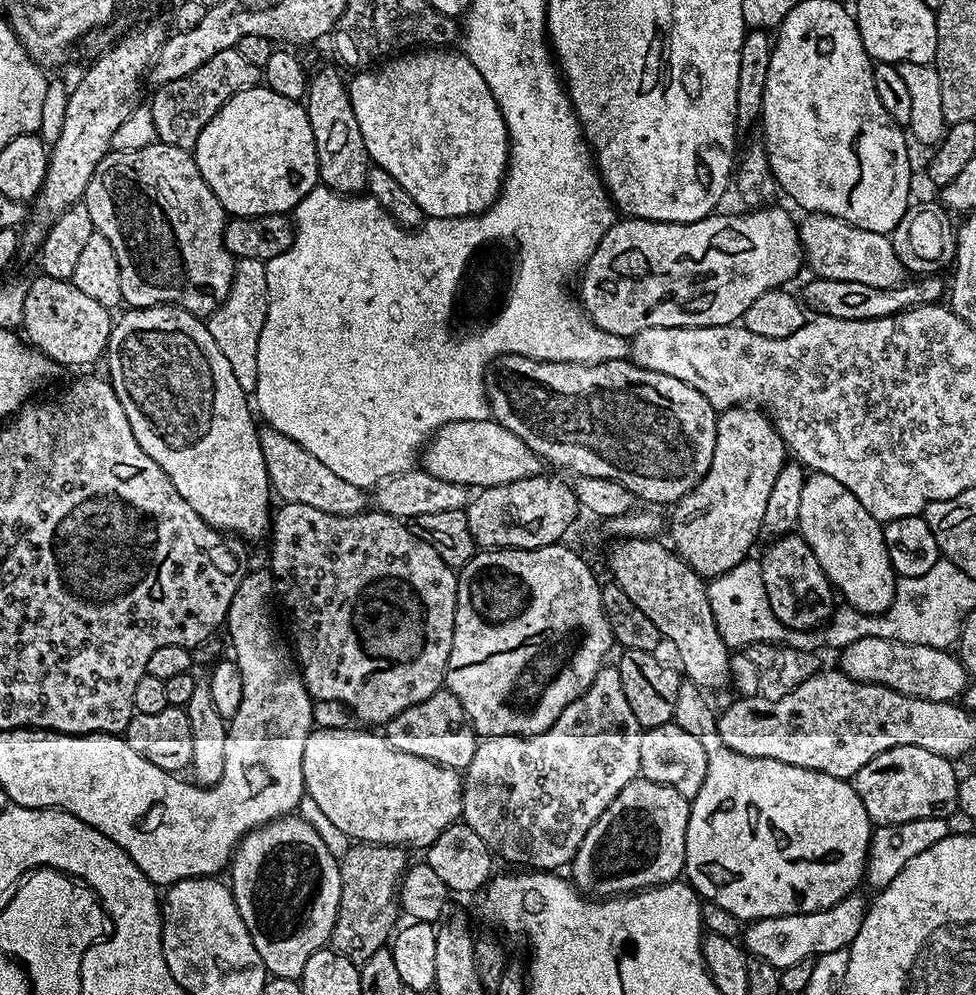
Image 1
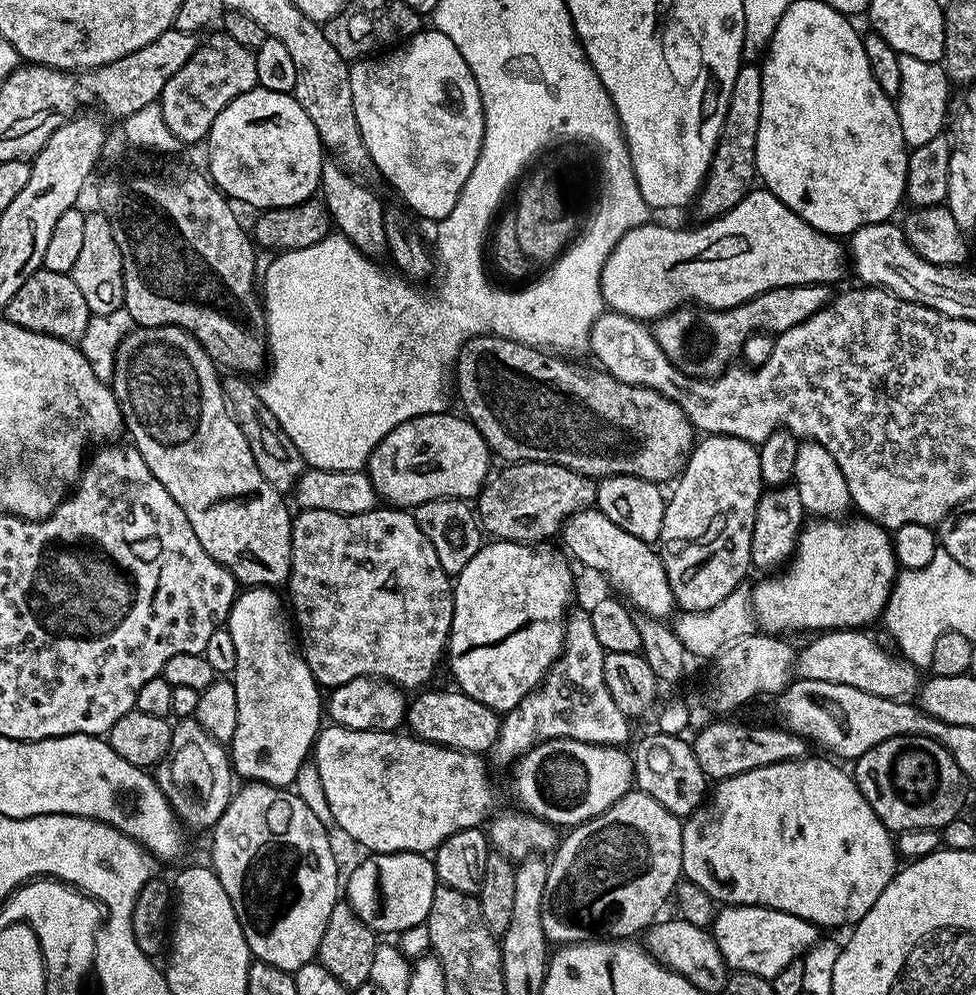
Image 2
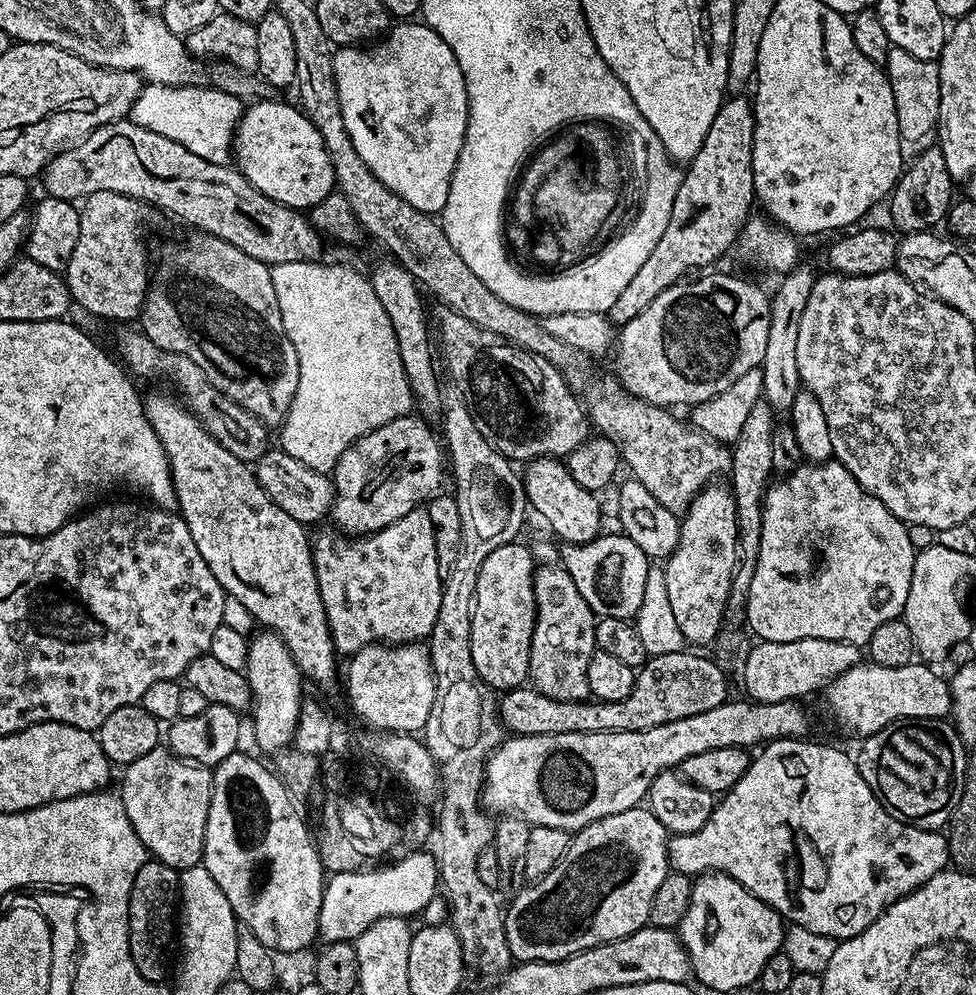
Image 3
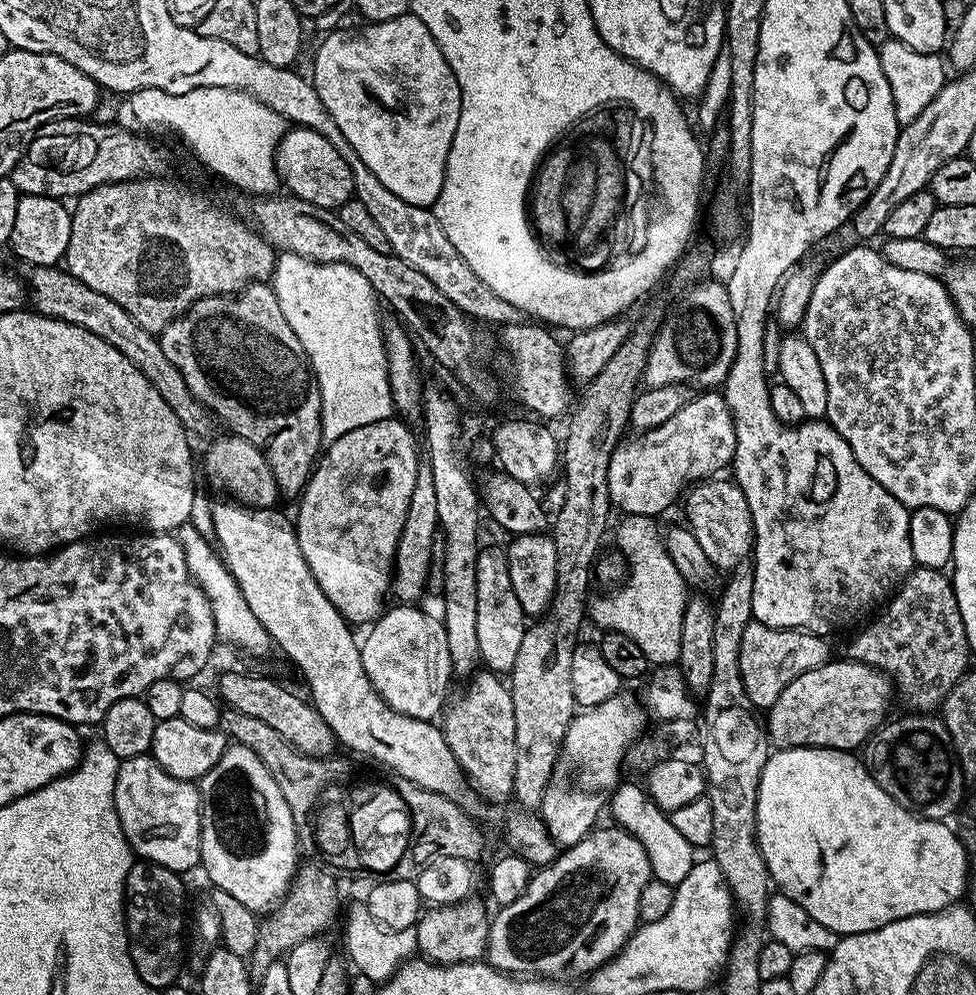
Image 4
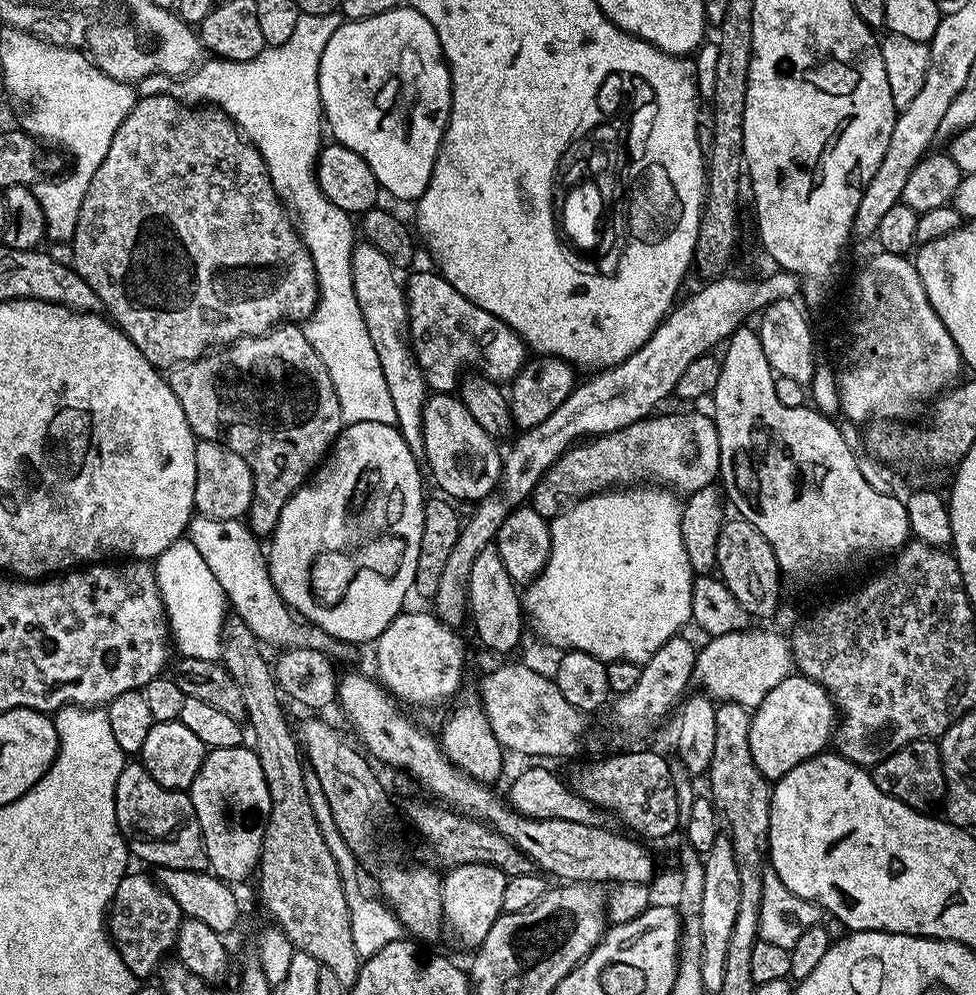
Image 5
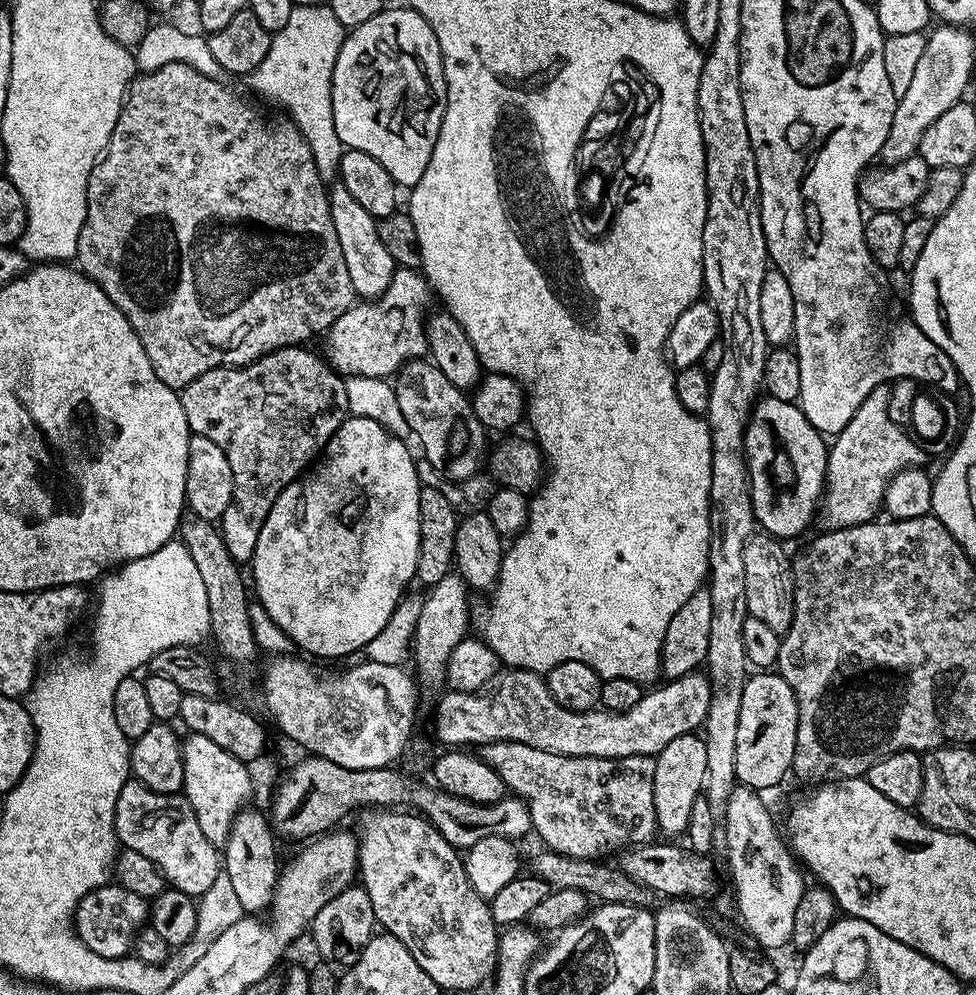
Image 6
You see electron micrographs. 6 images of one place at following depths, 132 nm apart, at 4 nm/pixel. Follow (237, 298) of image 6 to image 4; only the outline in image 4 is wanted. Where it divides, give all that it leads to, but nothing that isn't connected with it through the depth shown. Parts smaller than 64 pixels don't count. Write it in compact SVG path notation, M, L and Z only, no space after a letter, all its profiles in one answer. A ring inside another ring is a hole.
M149 176L123 180L84 193L75 201L76 208L74 204L71 209L70 246L63 258L67 272L74 278L86 282L90 290L106 294L110 302L118 302L118 306L122 306L142 330L153 334L159 334L195 300L204 296L236 294L247 285L267 281L277 258L272 245L255 227L244 225L238 217L208 204L206 197L168 179Z

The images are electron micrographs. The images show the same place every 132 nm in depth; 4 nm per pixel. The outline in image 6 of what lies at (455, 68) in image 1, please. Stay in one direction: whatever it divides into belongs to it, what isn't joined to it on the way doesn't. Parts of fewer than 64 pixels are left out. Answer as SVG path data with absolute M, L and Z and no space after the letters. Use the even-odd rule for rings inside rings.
M385 7L374 14L370 22L362 22L362 26L351 29L345 35L332 71L334 130L338 130L338 138L345 149L362 150L370 154L370 158L378 158L401 189L412 189L418 178L426 174L447 104L448 83L444 80L438 38L434 30L430 30L430 22L426 22L415 8Z

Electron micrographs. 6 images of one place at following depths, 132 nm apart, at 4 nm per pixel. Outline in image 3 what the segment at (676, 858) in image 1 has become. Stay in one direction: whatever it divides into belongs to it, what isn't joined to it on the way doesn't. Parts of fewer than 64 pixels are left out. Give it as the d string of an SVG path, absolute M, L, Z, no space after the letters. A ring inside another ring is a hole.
M644 806L622 810L622 814L610 814L580 829L569 839L566 854L562 854L558 866L554 866L550 874L521 887L511 897L512 905L507 905L504 913L509 957L516 962L565 960L582 950L626 938L626 934L634 934L645 927L654 894L670 871L669 839L670 834L662 822Z

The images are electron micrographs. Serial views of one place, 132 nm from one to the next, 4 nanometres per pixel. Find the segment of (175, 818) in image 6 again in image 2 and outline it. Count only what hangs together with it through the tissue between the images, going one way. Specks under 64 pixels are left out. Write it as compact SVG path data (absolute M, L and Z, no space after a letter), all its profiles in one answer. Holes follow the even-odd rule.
M195 718L175 721L170 750L156 765L154 775L181 825L189 829L215 828L218 818L222 818L226 806L232 801L234 769L229 749L219 744Z

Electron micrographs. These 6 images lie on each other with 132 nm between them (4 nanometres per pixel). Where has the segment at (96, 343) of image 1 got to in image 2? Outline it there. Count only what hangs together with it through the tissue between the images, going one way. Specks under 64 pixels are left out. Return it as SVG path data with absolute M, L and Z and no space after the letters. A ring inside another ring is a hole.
M43 270L26 278L26 286L10 298L3 315L26 330L52 335L54 338L78 342L83 338L90 317L86 298L78 286L74 286L71 275L66 272L45 272Z

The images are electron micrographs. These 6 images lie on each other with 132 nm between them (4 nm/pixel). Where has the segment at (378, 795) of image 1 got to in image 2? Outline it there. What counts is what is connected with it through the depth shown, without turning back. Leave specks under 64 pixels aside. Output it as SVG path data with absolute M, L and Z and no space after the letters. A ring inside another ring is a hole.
M333 722L321 727L314 745L318 778L322 778L322 791L326 793L326 802L330 802L330 814L334 814L336 828L344 831L354 843L368 848L364 850L372 854L432 854L446 838L467 828L480 828L489 819L493 811L492 784L484 769L485 757L418 740L411 734L400 735L399 731L371 732L344 728Z

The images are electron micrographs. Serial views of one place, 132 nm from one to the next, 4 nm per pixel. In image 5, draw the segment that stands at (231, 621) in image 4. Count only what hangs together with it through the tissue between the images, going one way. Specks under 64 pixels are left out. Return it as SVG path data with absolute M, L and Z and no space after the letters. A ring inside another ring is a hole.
M181 538L154 561L158 590L164 596L171 643L181 657L219 661L222 654L223 628L230 605L205 559L189 538Z

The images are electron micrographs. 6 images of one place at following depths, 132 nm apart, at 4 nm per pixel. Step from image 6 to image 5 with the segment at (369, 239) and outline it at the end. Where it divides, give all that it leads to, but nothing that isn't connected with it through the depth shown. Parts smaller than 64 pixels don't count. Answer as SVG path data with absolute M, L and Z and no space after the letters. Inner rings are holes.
M360 242L352 249L352 281L354 282L354 298L358 302L358 310L362 310L362 322L366 322L366 334L370 334L370 342L378 354L378 374L386 378L386 390L390 390L390 400L396 415L396 429L402 434L406 446L417 458L424 455L423 442L423 408L430 397L430 389L424 380L422 370L412 352L412 345L408 339L408 298L405 285L399 280L398 269L378 250L378 246L367 242Z

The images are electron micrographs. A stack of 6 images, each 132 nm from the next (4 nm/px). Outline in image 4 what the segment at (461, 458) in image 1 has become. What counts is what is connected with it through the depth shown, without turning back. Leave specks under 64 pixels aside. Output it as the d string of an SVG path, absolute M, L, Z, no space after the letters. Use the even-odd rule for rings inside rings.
M393 418L382 422L374 422L370 426L358 426L358 430L350 430L346 434L342 434L342 438L331 441L323 449L318 463L313 467L312 474L308 478L308 485L304 488L298 500L300 509L297 510L296 516L294 515L294 523L298 546L302 550L302 558L306 558L306 566L310 566L318 586L322 586L322 594L326 594L326 598L330 598L330 602L334 602L334 606L352 626L357 626L356 624L371 625L386 608L384 595L387 597L390 592L392 570L396 562L396 547L404 529L406 510L410 506L410 498L414 494L418 466L422 462L421 457L416 457L416 438L408 428L411 427L405 421Z

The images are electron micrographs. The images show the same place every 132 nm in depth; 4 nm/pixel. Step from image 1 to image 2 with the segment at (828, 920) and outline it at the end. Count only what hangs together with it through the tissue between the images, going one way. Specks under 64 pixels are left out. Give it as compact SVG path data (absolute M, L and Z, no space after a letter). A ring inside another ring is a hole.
M729 904L721 907L712 919L710 931L729 969L769 978L776 976L783 967L790 966L792 960L807 952L822 936L821 929L806 918L757 904Z

